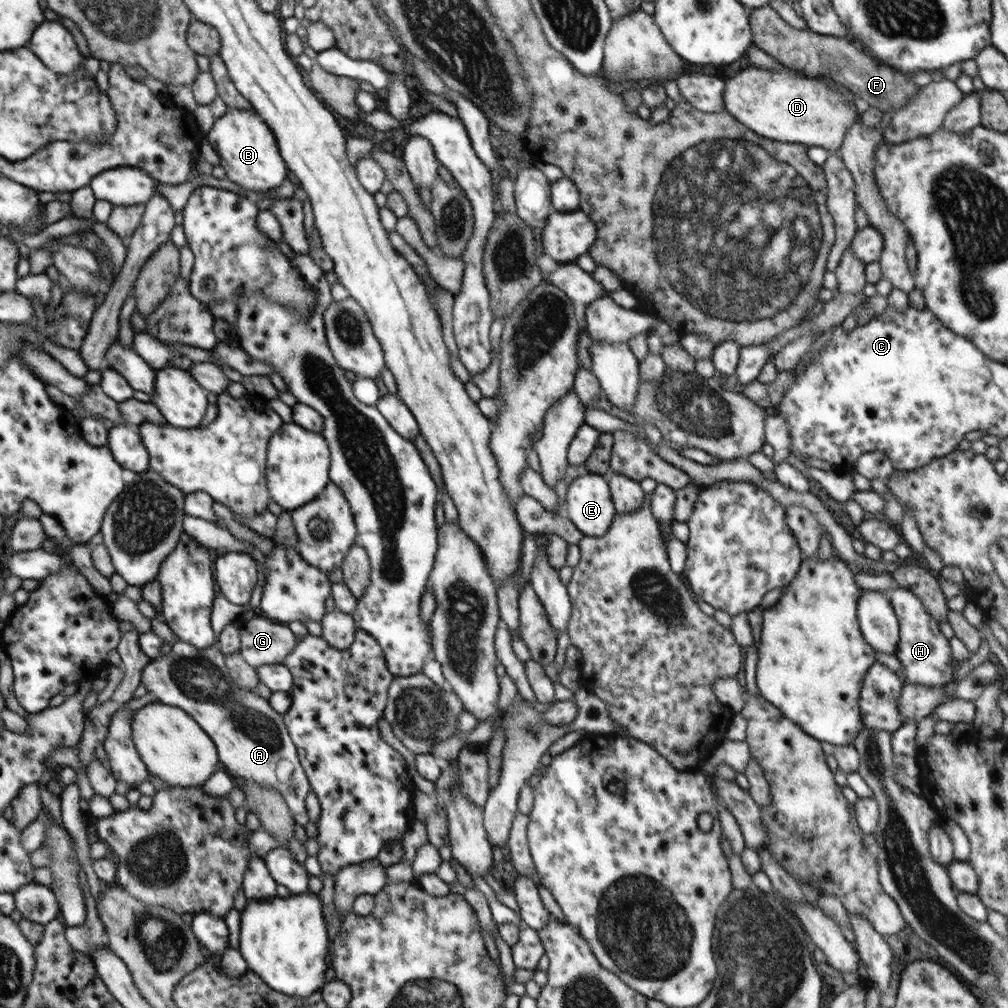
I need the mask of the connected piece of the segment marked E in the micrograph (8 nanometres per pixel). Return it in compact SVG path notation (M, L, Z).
M586 472L568 485L565 513L585 536L604 536L615 517L608 478Z

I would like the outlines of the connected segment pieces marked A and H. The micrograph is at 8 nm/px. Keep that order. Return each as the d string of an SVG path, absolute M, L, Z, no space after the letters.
M176 640L168 655L149 661L147 666L142 669L140 680L144 688L154 693L157 702L184 709L184 712L187 712L207 731L216 745L224 771L240 780L251 780L260 786L275 788L289 806L293 821L303 827L309 824L305 800L311 788L305 770L299 761L296 745L284 724L283 714L274 711L270 707L268 699L234 684L234 680L225 666L224 654L219 649L217 642L207 650L200 650L190 643Z
M898 587L892 591L889 600L891 601L892 609L896 614L900 627L900 640L896 657L900 660L902 666L904 666L901 673L901 676L905 679L904 684L918 684L918 686L926 688L940 688L955 680L954 667L952 667L954 658L950 650L949 640L940 631L939 622L930 617L930 614L924 609L922 602L916 597L916 594L910 589Z

